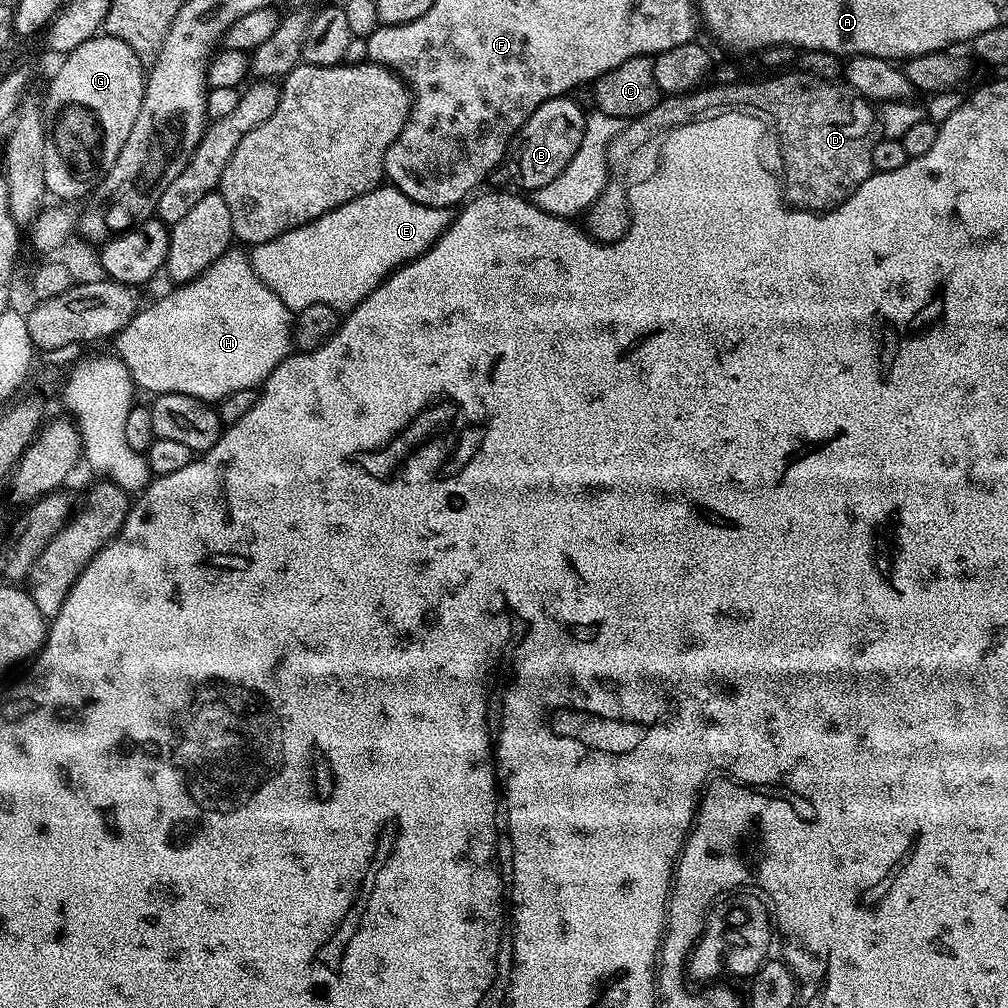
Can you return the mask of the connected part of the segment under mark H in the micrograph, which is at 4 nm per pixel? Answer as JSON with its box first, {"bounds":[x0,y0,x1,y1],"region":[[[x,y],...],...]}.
{"bounds":[115,250,293,402],"region":[[[229,250],[223,256],[219,256],[198,278],[189,280],[187,284],[173,287],[171,290],[173,292],[166,293],[161,300],[154,301],[149,308],[141,307],[136,315],[133,316],[132,321],[115,337],[115,355],[119,356],[122,363],[128,368],[128,372],[132,375],[133,385],[137,389],[145,388],[146,391],[152,392],[151,394],[162,392],[186,394],[199,400],[218,402],[223,396],[229,396],[234,390],[246,390],[247,388],[259,389],[264,381],[267,380],[268,375],[293,351],[293,313],[284,305],[282,298],[278,298],[278,294],[274,294],[274,290],[270,290],[270,286],[266,286],[260,281],[258,274],[252,268],[251,259],[245,253],[243,256],[240,252]]]}

